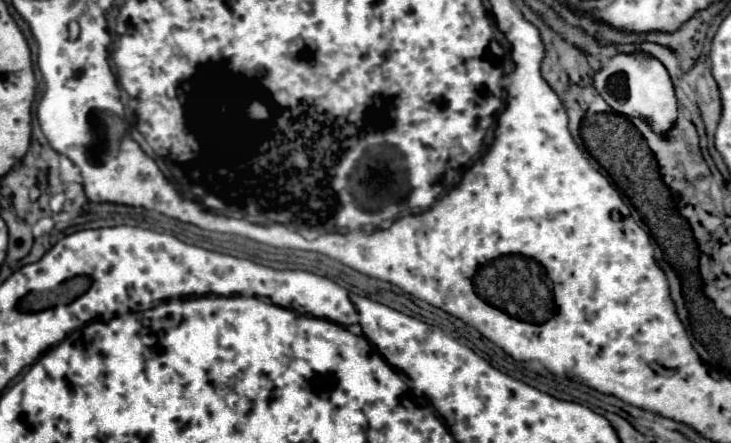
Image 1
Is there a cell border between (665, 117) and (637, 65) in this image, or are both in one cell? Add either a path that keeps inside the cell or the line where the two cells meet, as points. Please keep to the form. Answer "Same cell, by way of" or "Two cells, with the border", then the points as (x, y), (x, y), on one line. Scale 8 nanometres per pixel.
Same cell, by way of (649, 92)

